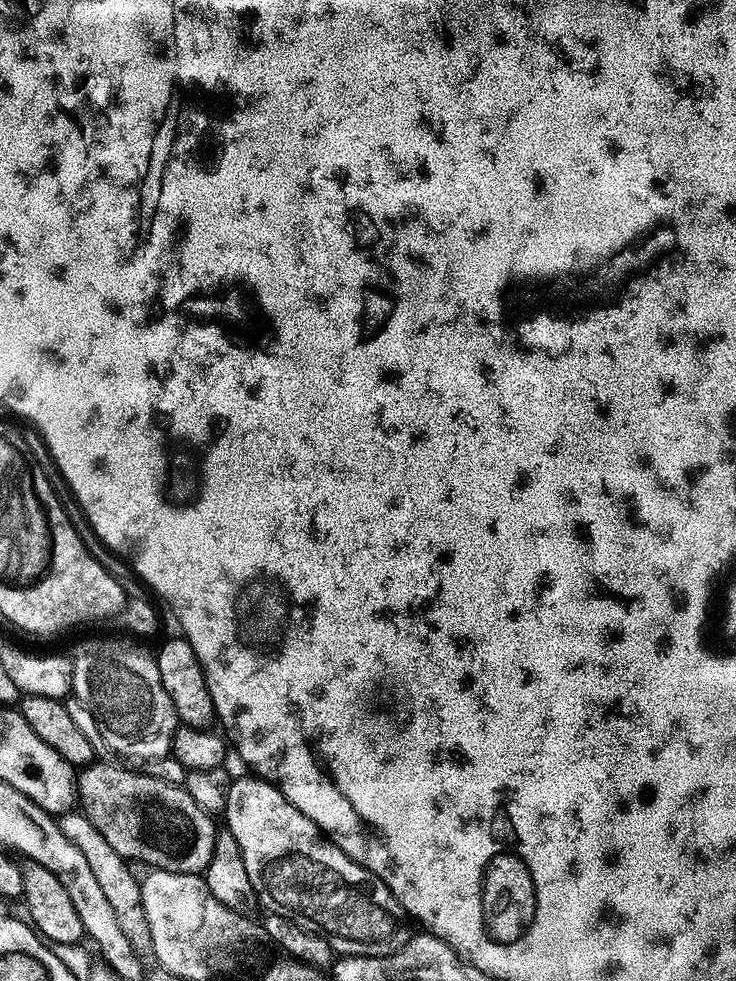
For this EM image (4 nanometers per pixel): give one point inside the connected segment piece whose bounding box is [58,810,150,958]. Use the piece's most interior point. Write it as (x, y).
(120, 885)

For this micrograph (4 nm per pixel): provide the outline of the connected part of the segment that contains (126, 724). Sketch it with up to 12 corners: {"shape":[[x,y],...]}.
{"shape":[[92,640],[72,690],[105,749],[167,756],[178,717],[156,657]]}

